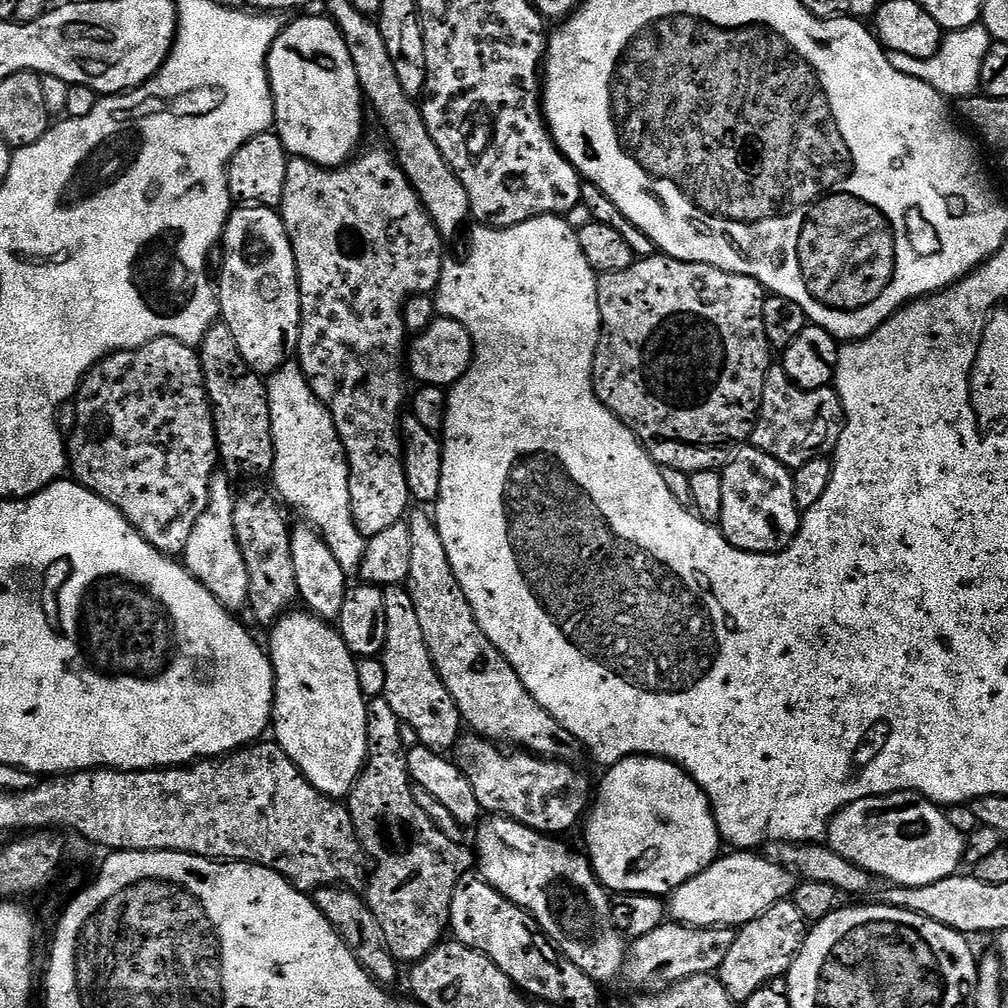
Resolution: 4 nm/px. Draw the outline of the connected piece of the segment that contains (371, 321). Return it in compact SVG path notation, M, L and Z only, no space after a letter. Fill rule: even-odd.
M372 148L363 152L338 168L320 168L308 160L289 159L286 190L282 190L278 211L294 250L300 287L300 371L338 430L348 455L354 526L358 526L361 537L367 538L401 523L409 511L404 442L398 427L406 408L404 304L411 296L435 293L444 269L446 244L391 151ZM344 232L364 232L360 252L344 248Z

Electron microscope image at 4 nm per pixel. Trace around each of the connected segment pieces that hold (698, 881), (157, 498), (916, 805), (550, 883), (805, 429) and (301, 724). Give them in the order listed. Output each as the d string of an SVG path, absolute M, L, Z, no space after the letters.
M732 850L727 854L721 855L702 874L690 878L682 886L678 886L676 891L670 896L670 916L675 923L689 924L695 928L734 928L749 924L754 918L758 918L770 906L774 906L780 900L791 897L796 890L798 877L795 872L788 868L783 868L781 864L775 864L763 854L757 854L752 850Z
M163 336L157 340L146 342L137 348L131 348L125 352L114 352L105 360L99 360L91 370L85 374L84 381L80 384L80 391L74 397L76 404L76 421L72 424L72 433L66 436L66 451L68 453L68 468L71 479L83 488L89 488L94 494L98 494L110 506L114 506L154 546L165 556L179 557L184 551L186 542L190 542L190 530L194 530L194 522L206 510L208 505L208 487L213 476L218 472L218 453L216 450L216 431L212 421L212 405L208 402L208 391L204 389L204 375L200 365L200 353L193 345L183 344L173 336Z
M895 792L848 804L828 823L826 843L842 858L892 886L917 888L961 871L965 833L950 826L947 811L917 792Z
M489 815L475 825L476 860L480 863L479 875L494 886L510 902L524 908L538 922L549 940L574 966L578 966L591 980L605 982L621 975L629 945L625 937L612 926L612 896L596 877L587 855L575 852L563 844L563 839L553 838L543 832L535 832L525 824L519 824L511 816Z
M769 367L760 411L750 437L751 447L770 454L770 458L778 458L778 462L795 470L812 459L835 453L845 427L844 402L835 387L800 388L785 374L783 367Z
M289 610L285 612L275 624L271 625L272 637L269 638L268 644L266 640L266 651L271 659L272 673L276 679L276 693L272 699L272 723L270 728L273 733L276 731L275 743L280 745L280 749L296 763L298 770L320 793L333 798L344 798L355 786L356 779L364 771L364 761L368 759L368 735L366 734L368 706L362 686L358 682L358 670L356 669L358 660L357 657L352 655L351 650L346 646L346 642L342 642L339 631L329 621L321 620L319 616L313 616L307 610L296 611Z

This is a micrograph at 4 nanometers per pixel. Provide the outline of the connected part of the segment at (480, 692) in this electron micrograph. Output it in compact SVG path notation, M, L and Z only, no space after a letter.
M414 512L406 520L410 530L410 574L406 587L418 613L436 673L442 678L450 698L454 698L461 721L485 740L515 746L546 760L576 764L582 753L580 740L545 708L538 706L534 694L522 686L522 678L518 678L514 666L510 666L494 642L486 638L474 618L470 602L466 602L466 594L462 594L462 586L458 586L458 578L454 578L435 519L429 513L427 516L424 512Z

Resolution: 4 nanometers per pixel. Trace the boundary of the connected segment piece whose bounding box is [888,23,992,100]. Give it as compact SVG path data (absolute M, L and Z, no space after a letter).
M983 23L971 24L957 32L948 32L941 39L938 54L934 58L910 58L910 54L888 52L888 61L894 70L902 74L910 74L910 78L918 78L934 90L938 90L948 100L961 100L975 95L979 91L982 62L992 45L991 36Z

